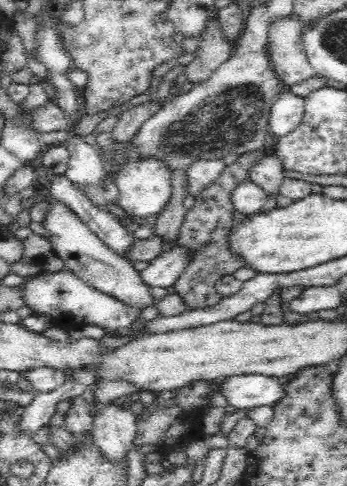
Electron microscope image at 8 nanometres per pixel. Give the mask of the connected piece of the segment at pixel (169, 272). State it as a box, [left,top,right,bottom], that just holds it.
[139,246,188,290]

